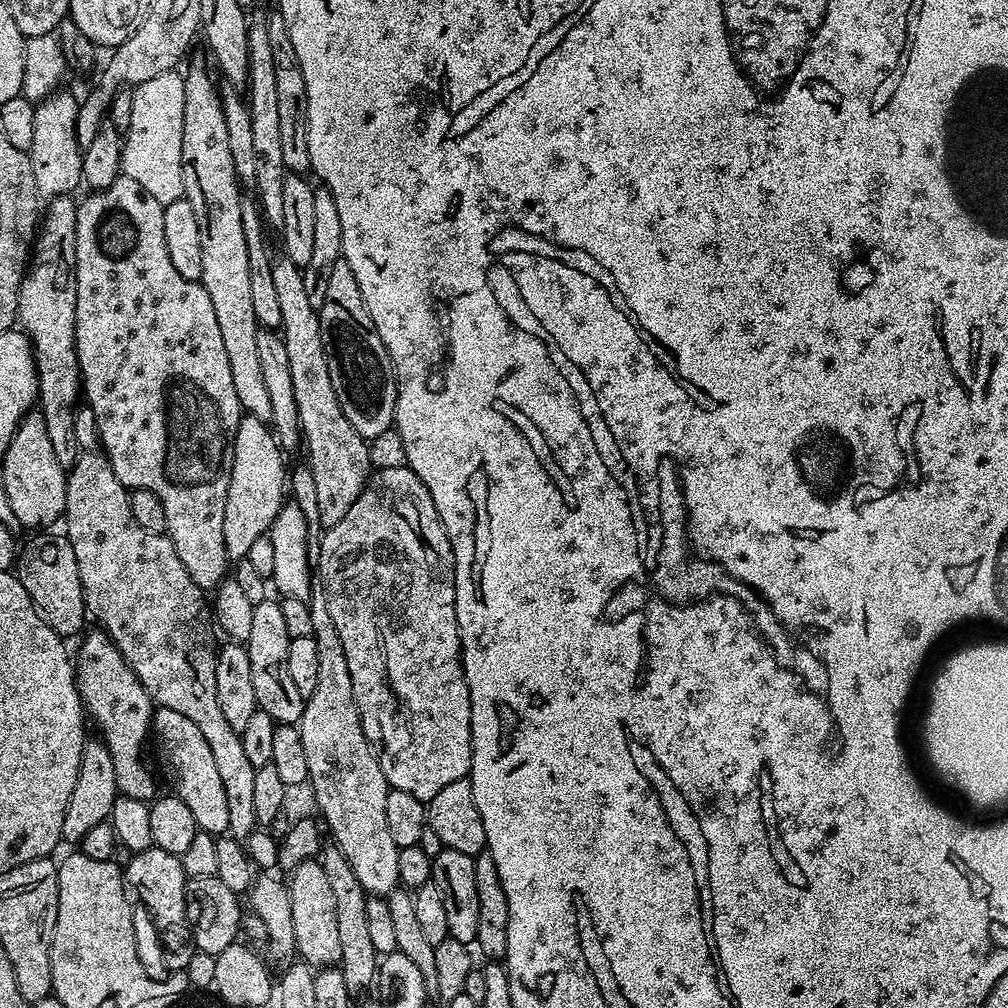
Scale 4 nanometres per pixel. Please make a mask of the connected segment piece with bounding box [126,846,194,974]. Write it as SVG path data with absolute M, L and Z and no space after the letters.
M155 846L150 850L135 853L126 867L127 887L133 893L136 891L141 902L148 907L148 912L152 915L152 924L160 931L160 944L164 947L164 964L172 974L183 973L184 967L192 960L192 952L194 953L192 927L188 924L186 914L186 886L189 879L179 856Z

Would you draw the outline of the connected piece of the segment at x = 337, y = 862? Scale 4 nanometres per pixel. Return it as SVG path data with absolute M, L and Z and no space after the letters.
M329 846L323 849L319 857L320 865L326 870L326 878L334 893L338 921L338 950L340 951L339 969L342 978L346 978L346 990L359 994L373 987L378 967L378 954L370 939L368 920L366 918L366 902L369 893L365 892L362 882L358 882L357 875L350 862L346 862L339 848Z

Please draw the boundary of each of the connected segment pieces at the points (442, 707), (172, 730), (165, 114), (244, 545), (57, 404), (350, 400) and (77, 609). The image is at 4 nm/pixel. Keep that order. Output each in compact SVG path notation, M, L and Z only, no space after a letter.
M382 468L373 471L367 488L358 502L350 506L350 511L342 517L342 522L327 529L323 535L320 540L320 560L318 556L318 580L324 589L330 618L334 618L334 626L338 629L338 638L342 638L342 650L346 650L346 666L350 666L350 682L354 686L354 702L360 711L362 730L373 745L378 746L382 774L389 789L406 790L406 794L414 794L414 798L425 802L432 800L434 794L442 790L442 786L450 786L450 782L465 779L472 770L472 715L456 617L456 563L450 538L434 506L434 498L430 498L430 490L426 490L422 478L418 478L418 474L414 474L411 468Z
M160 706L153 711L152 732L160 735L164 743L164 752L176 771L175 795L180 796L186 806L190 806L197 829L213 834L227 833L230 826L230 793L222 786L226 776L220 773L220 764L216 761L217 749L206 743L202 730L198 730L198 726L194 726L186 714L178 714L175 706Z
M179 71L158 74L150 82L135 85L130 126L123 133L120 171L134 178L150 198L165 205L184 196L182 178L182 110L186 106L184 78Z
M241 415L240 425L234 438L234 458L230 474L230 490L226 498L226 518L222 522L222 534L226 538L229 561L245 559L250 545L256 539L269 535L269 528L286 501L286 472L284 476L283 458L285 459L280 445L276 443L273 429L256 416Z
M71 195L55 196L47 201L42 212L42 223L33 243L30 259L26 265L24 280L20 283L18 298L19 327L32 344L32 353L36 359L36 390L38 393L38 411L44 415L46 434L50 434L50 443L54 445L54 458L65 470L74 466L80 456L82 445L76 437L76 399L82 396L80 381L80 363L76 353L76 205Z
M344 259L334 262L330 279L326 281L326 298L319 308L322 346L326 346L326 366L330 366L330 386L338 394L342 414L350 418L350 426L371 442L378 434L393 427L396 422L396 367L362 302L358 278Z
M52 530L33 536L36 537L25 548L23 545L19 549L14 574L22 582L26 594L30 594L44 621L61 638L79 637L85 631L84 620L88 616L88 608L84 604L82 578L78 578L78 558L74 558L74 546L70 546L67 535L55 536Z

